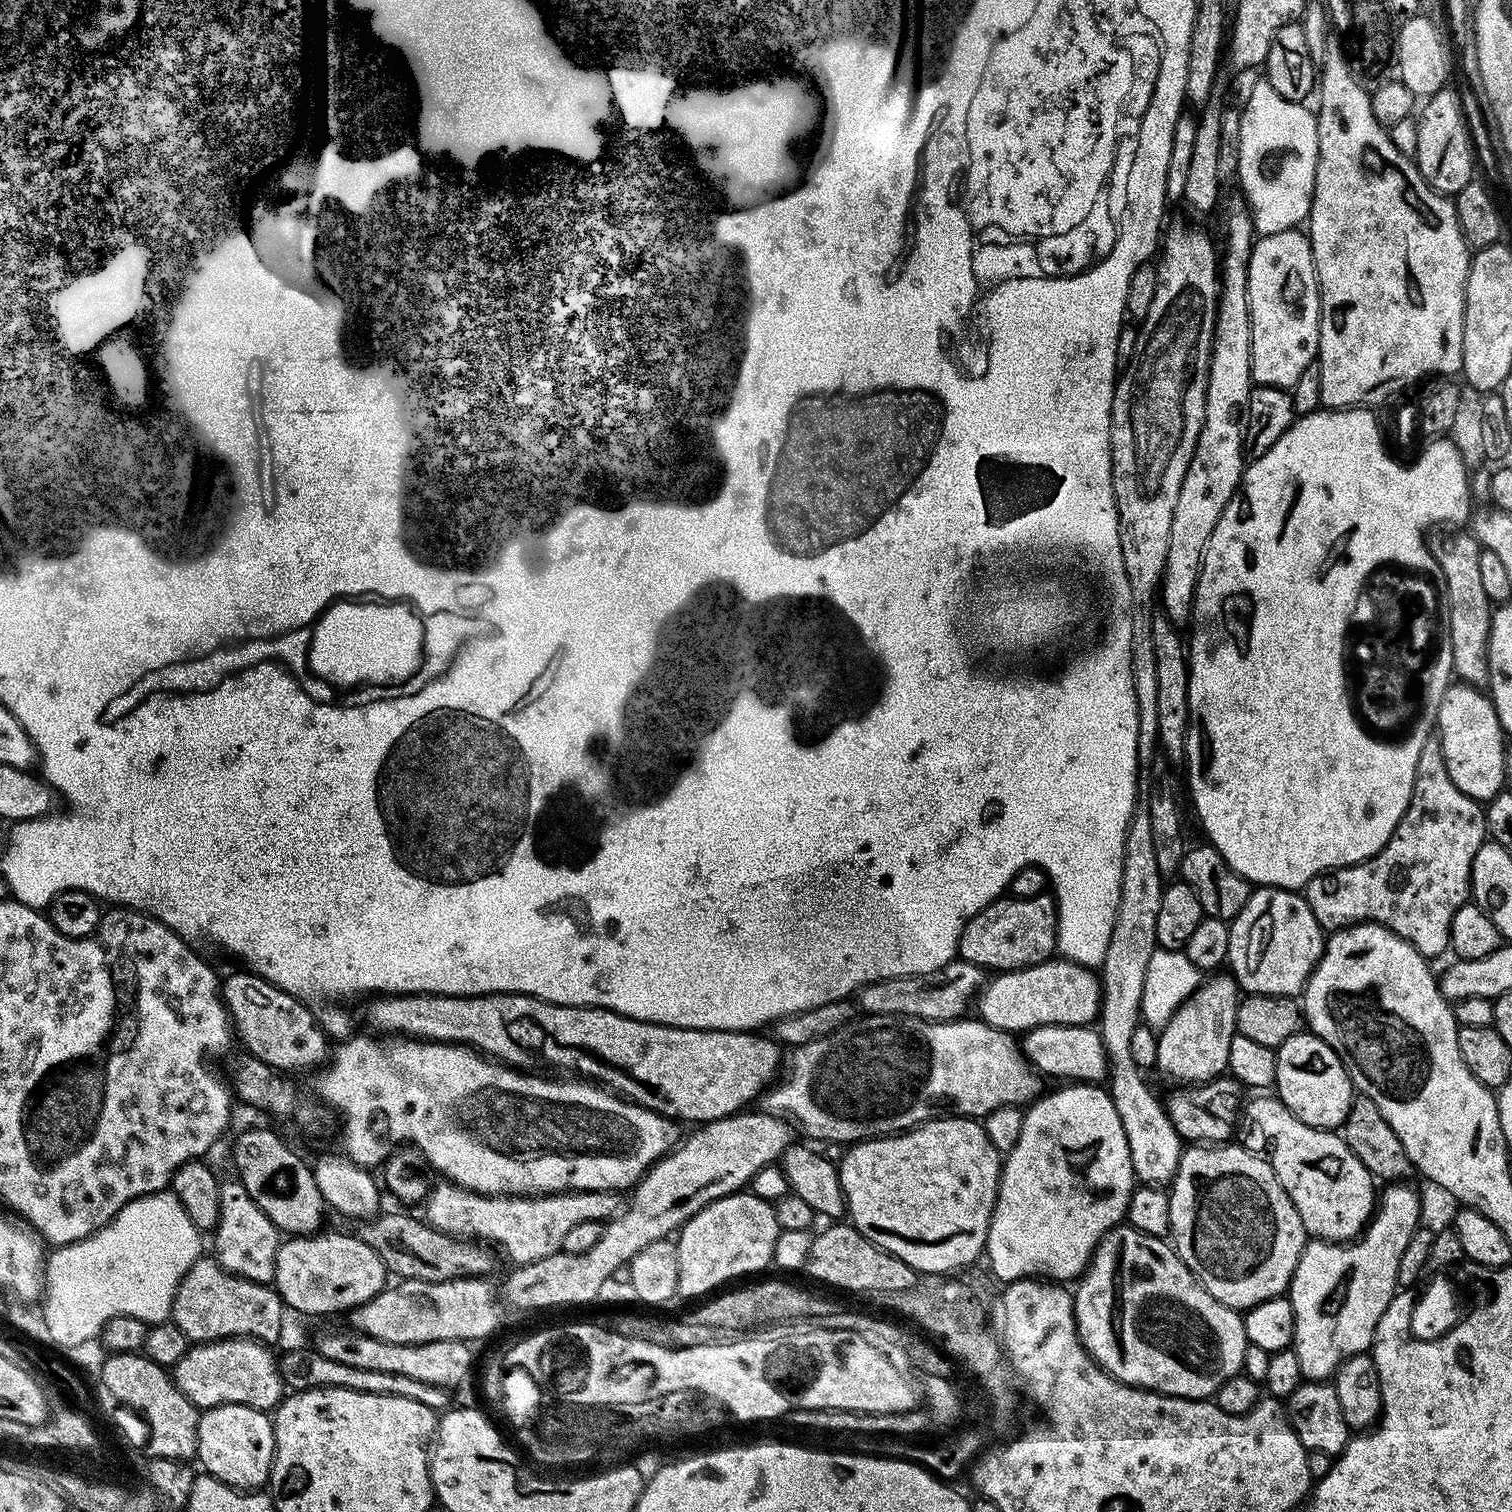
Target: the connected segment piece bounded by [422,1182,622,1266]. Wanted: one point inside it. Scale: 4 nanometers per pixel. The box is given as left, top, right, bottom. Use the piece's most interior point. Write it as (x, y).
(527, 1228)

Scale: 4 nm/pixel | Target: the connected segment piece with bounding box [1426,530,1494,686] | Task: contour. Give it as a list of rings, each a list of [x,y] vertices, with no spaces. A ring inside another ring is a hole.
[[[1432,530],[1427,533],[1426,546],[1430,554],[1438,560],[1446,578],[1446,589],[1449,590],[1450,610],[1450,645],[1453,650],[1453,673],[1463,683],[1473,686],[1484,686],[1488,682],[1488,639],[1492,625],[1493,601],[1486,598],[1486,590],[1482,587],[1482,569],[1478,567],[1478,558],[1482,545],[1471,531],[1464,530]]]

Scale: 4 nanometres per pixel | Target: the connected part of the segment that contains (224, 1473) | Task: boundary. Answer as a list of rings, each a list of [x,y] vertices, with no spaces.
[[[223,1404],[209,1408],[200,1417],[196,1456],[207,1475],[231,1488],[260,1490],[269,1483],[276,1439],[272,1429],[273,1417],[250,1406]]]

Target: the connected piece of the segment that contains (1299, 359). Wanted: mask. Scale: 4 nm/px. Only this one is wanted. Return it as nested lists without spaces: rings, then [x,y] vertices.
[[[1296,228],[1260,236],[1252,245],[1248,267],[1248,301],[1252,323],[1252,378],[1256,384],[1291,389],[1302,378],[1302,370],[1320,351],[1320,283],[1312,261],[1312,244]]]

